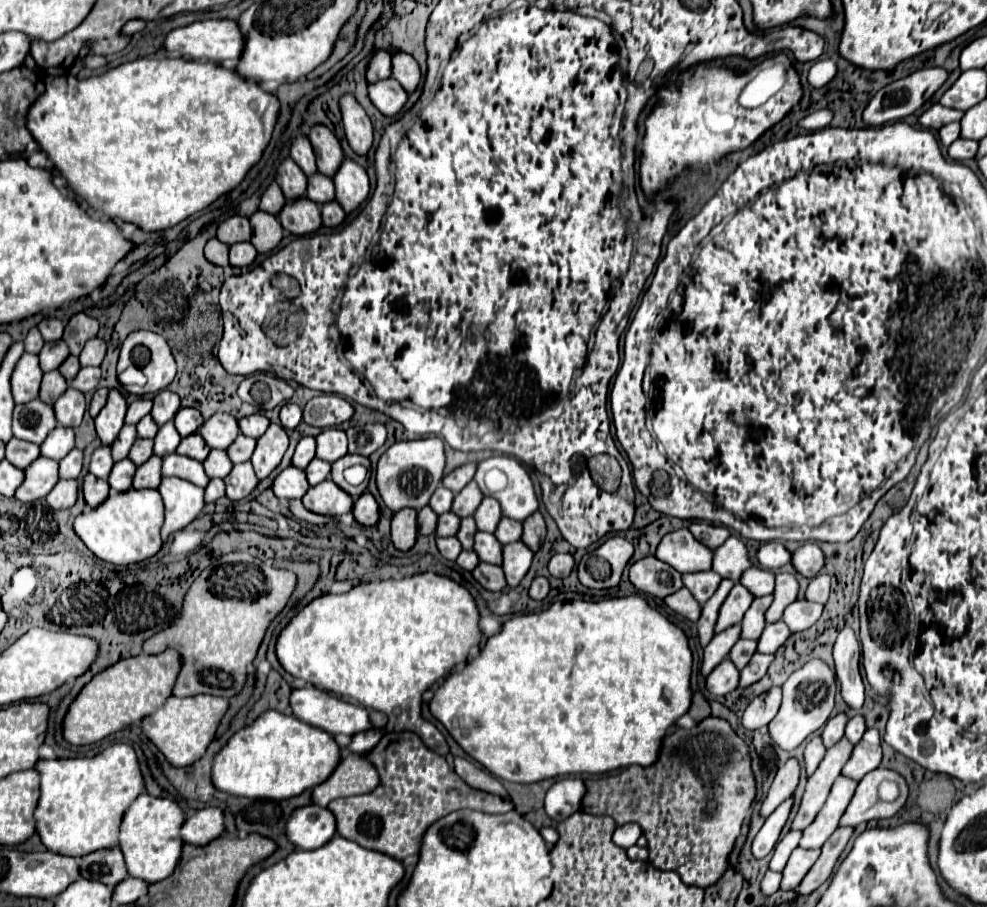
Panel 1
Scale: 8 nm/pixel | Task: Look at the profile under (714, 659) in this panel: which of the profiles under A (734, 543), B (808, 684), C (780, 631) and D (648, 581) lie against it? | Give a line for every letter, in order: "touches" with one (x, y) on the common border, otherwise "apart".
A: apart
B: apart
C: apart
D: apart

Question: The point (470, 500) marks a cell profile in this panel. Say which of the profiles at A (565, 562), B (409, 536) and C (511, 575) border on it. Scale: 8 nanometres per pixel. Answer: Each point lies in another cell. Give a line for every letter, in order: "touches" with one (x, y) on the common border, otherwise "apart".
A: apart
B: apart
C: apart

